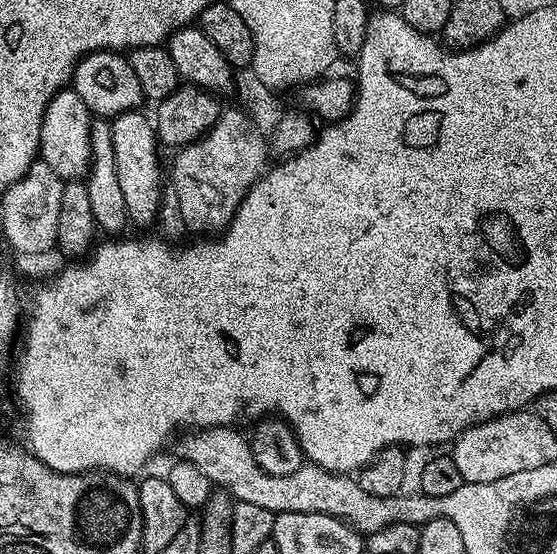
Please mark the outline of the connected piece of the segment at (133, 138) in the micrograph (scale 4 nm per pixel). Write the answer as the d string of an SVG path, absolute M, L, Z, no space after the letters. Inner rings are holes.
M142 109L130 110L110 119L113 128L113 152L117 163L117 176L125 195L128 219L135 222L156 221L159 208L161 183L159 184L159 150L161 143L155 136L152 119L143 115Z

